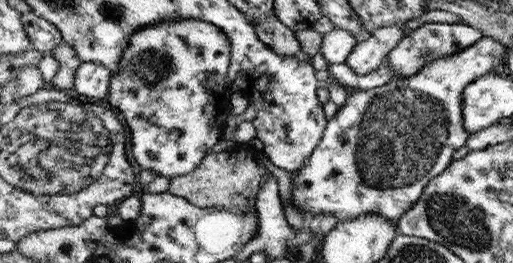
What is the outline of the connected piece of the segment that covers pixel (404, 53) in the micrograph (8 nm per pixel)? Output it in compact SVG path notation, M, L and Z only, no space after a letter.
M427 23L421 27L410 31L398 44L387 54L387 62L395 76L391 80L400 80L408 78L420 72L427 63L433 60L444 58L445 56L456 54L465 48L471 47L474 42L482 39L483 32L472 25L463 23L447 24L447 23Z

